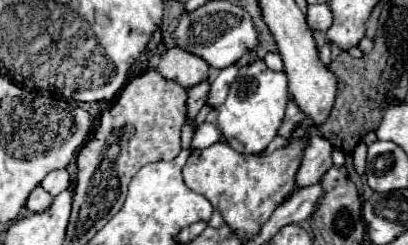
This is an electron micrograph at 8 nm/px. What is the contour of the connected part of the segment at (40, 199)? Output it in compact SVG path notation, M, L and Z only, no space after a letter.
M40 185L30 193L28 197L28 203L26 203L26 209L30 209L32 213L42 213L46 211L50 205L52 205L54 197L50 197L50 193L46 193Z

